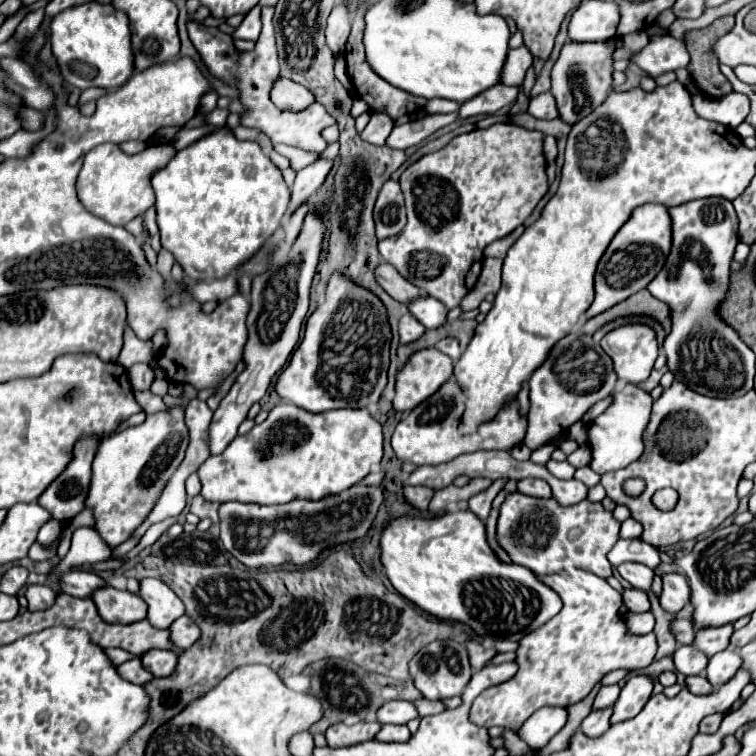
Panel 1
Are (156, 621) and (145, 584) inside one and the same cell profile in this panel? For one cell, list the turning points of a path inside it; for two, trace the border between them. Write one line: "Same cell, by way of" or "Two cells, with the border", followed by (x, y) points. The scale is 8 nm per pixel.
Same cell, by way of (165, 604)

